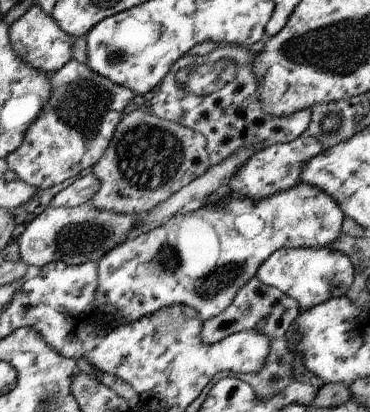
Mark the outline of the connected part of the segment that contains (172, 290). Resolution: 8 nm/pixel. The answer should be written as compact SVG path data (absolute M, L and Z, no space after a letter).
M299 180L292 189L286 189L280 193L274 193L273 196L261 198L254 200L252 197L241 197L238 195L234 197L231 201L228 197L223 200L221 205L204 205L200 204L199 207L196 205L191 208L187 208L182 212L178 212L172 215L165 222L160 223L140 234L134 234L129 240L122 241L120 245L116 248L106 252L105 256L98 261L98 278L99 283L97 286L97 292L94 294L94 302L86 308L96 308L96 310L102 310L105 304L113 304L118 309L120 316L126 318L129 323L132 321L137 321L142 317L150 313L156 313L157 310L164 309L167 306L172 305L186 305L190 308L197 310L203 321L209 318L216 317L222 311L225 311L232 304L234 297L237 296L238 292L241 290L242 286L253 280L254 276L257 274L259 266L264 262L268 261L278 249L299 249L304 247L330 247L332 248L333 242L337 241L337 238L342 235L342 222L344 222L345 214L342 212L338 201L332 198L330 194L323 191L317 186L312 186L307 182Z

